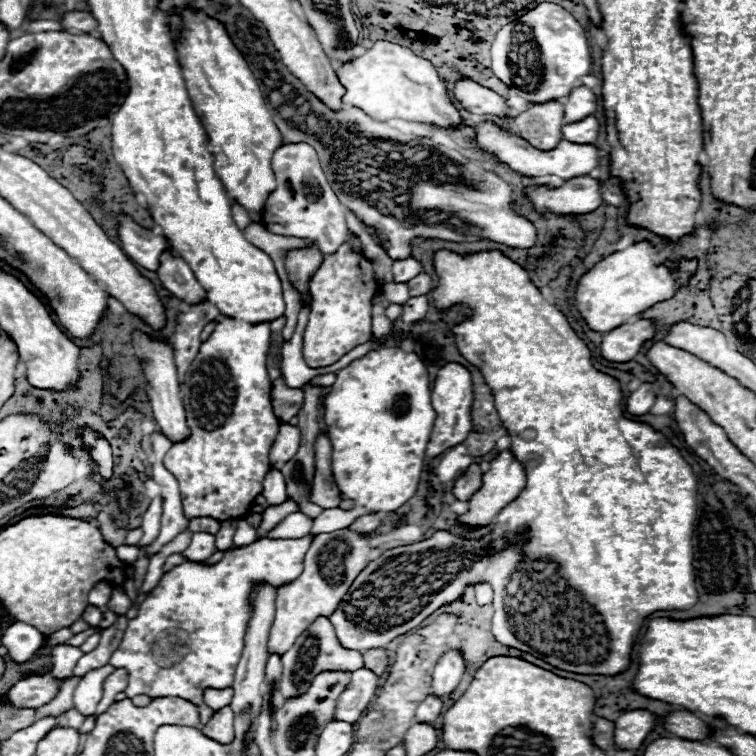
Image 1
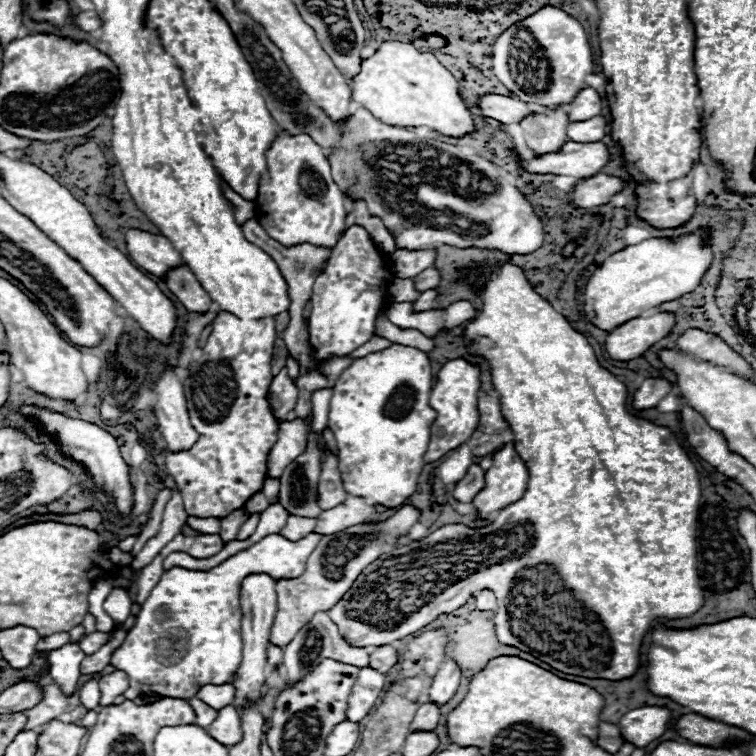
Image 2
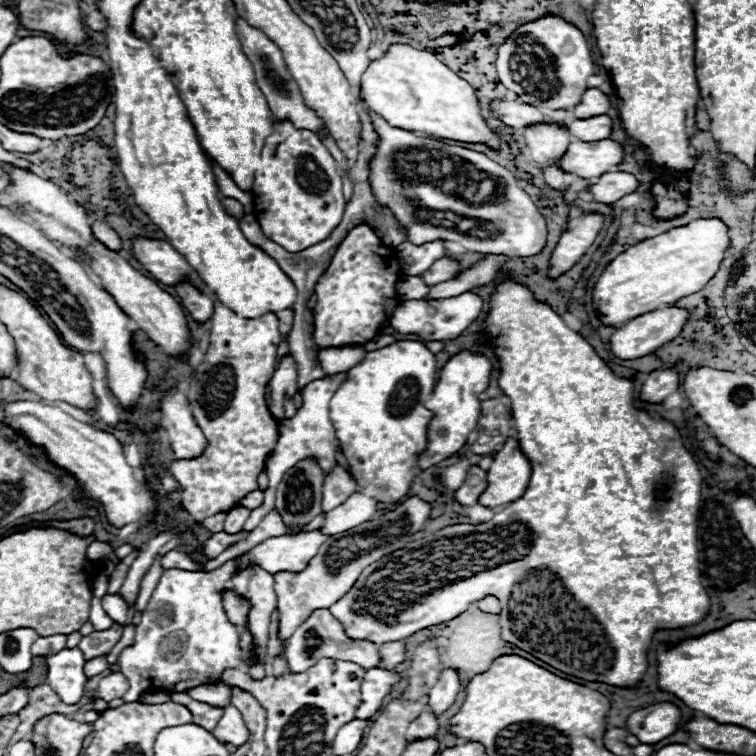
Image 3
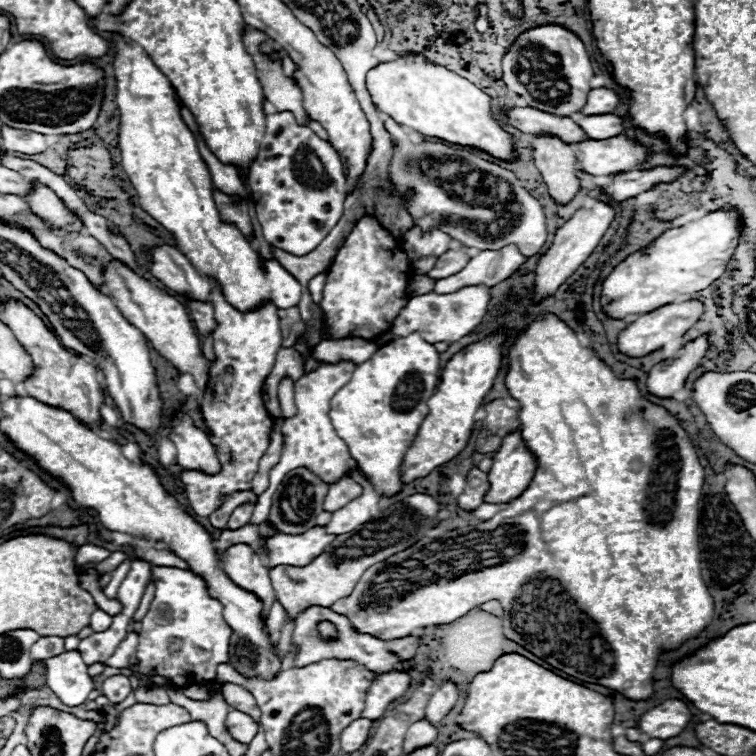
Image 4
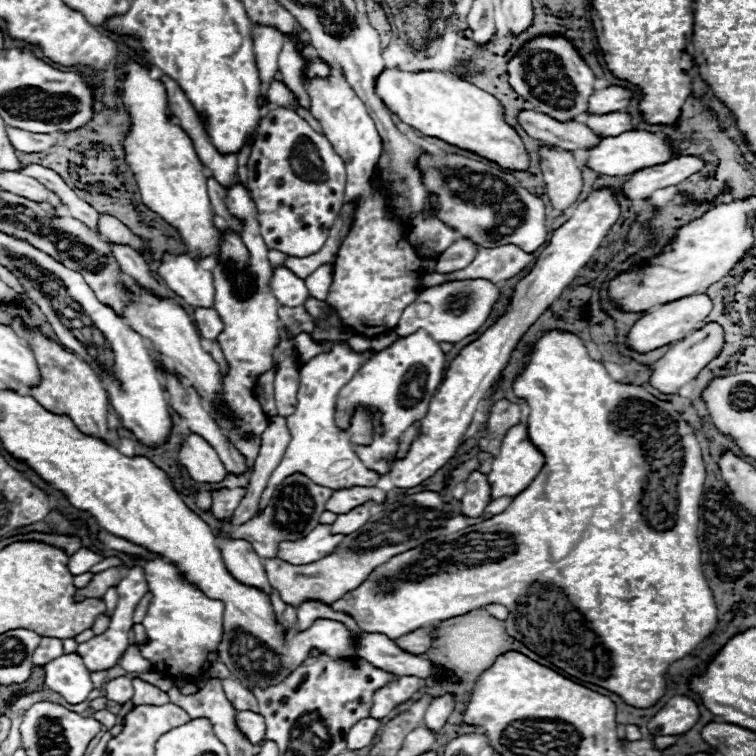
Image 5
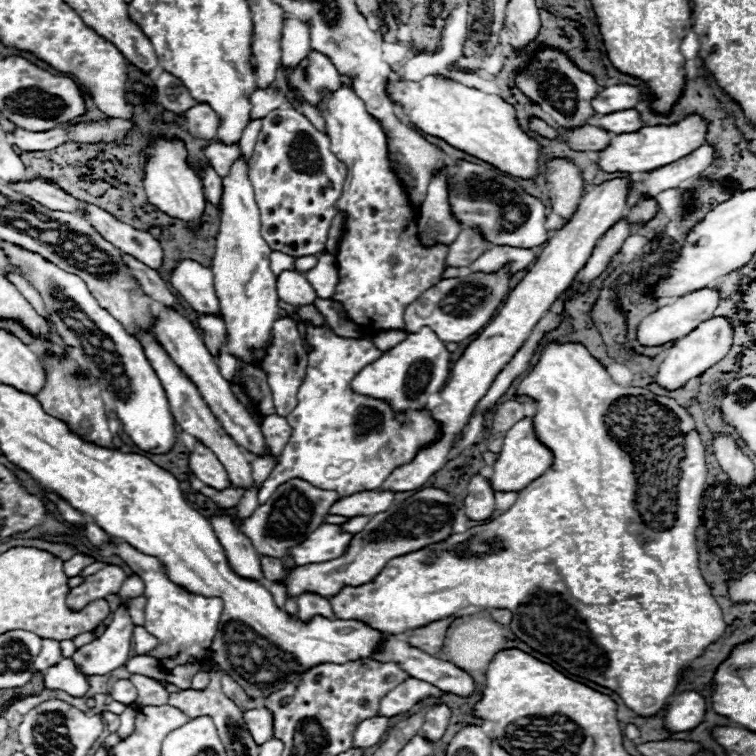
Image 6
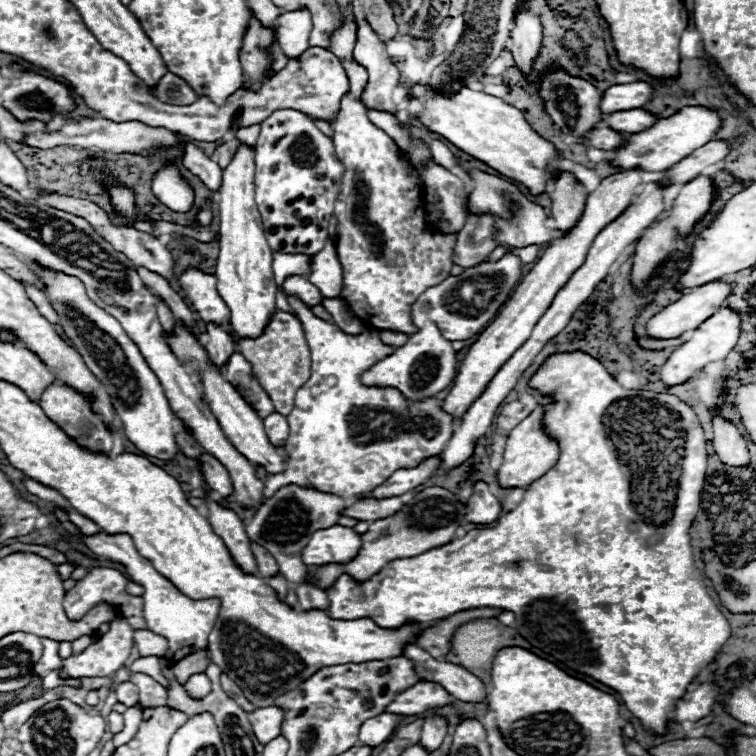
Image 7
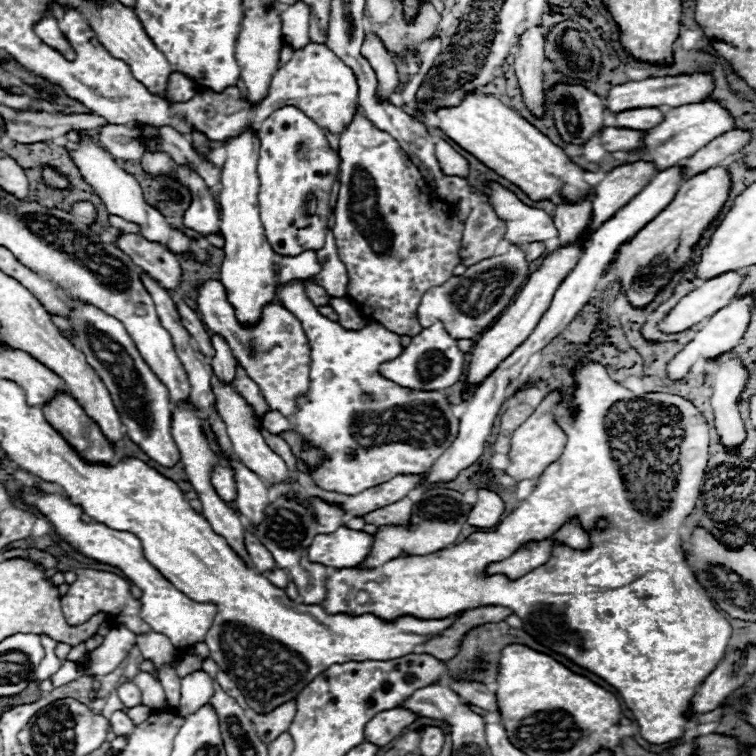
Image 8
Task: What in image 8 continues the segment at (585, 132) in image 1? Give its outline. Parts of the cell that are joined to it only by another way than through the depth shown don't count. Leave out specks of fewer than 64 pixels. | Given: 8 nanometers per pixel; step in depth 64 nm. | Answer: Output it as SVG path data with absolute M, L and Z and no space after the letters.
M632 108L632 110L618 113L606 109L604 117L604 124L614 124L614 126L607 125L607 127L650 130L664 120L664 112L660 108Z

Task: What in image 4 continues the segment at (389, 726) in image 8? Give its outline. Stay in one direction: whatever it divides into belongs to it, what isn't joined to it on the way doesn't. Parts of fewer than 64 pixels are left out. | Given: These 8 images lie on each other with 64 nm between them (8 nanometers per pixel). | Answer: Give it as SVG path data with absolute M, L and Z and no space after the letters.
M358 718L350 726L346 726L340 734L342 752L350 754L350 752L362 748L366 744L366 740L370 738L370 730L372 730L372 720L368 720L368 718Z

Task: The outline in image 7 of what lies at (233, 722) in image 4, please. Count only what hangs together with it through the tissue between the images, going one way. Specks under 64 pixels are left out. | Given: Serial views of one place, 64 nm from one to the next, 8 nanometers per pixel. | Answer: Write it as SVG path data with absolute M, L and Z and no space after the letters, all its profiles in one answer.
M270 706L270 708L256 708L254 712L248 712L248 720L252 724L254 736L266 744L274 740L282 732L282 722L284 722L284 710Z

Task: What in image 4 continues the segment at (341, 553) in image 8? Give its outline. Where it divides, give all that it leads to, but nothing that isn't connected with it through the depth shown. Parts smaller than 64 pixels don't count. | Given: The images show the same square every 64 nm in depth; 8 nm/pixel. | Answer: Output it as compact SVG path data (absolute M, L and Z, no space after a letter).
M314 526L300 536L274 536L268 540L268 564L306 566L322 554L322 550L334 540L334 534L326 532L326 526Z

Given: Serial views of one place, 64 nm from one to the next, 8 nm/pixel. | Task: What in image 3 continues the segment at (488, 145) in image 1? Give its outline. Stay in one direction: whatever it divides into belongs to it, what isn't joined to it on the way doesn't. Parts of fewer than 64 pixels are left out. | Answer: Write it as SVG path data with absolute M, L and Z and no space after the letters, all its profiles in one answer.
M572 140L570 150L562 158L560 166L576 176L582 178L598 178L610 170L610 166L622 164L626 156L624 146L614 140L600 140L600 142L582 142Z

